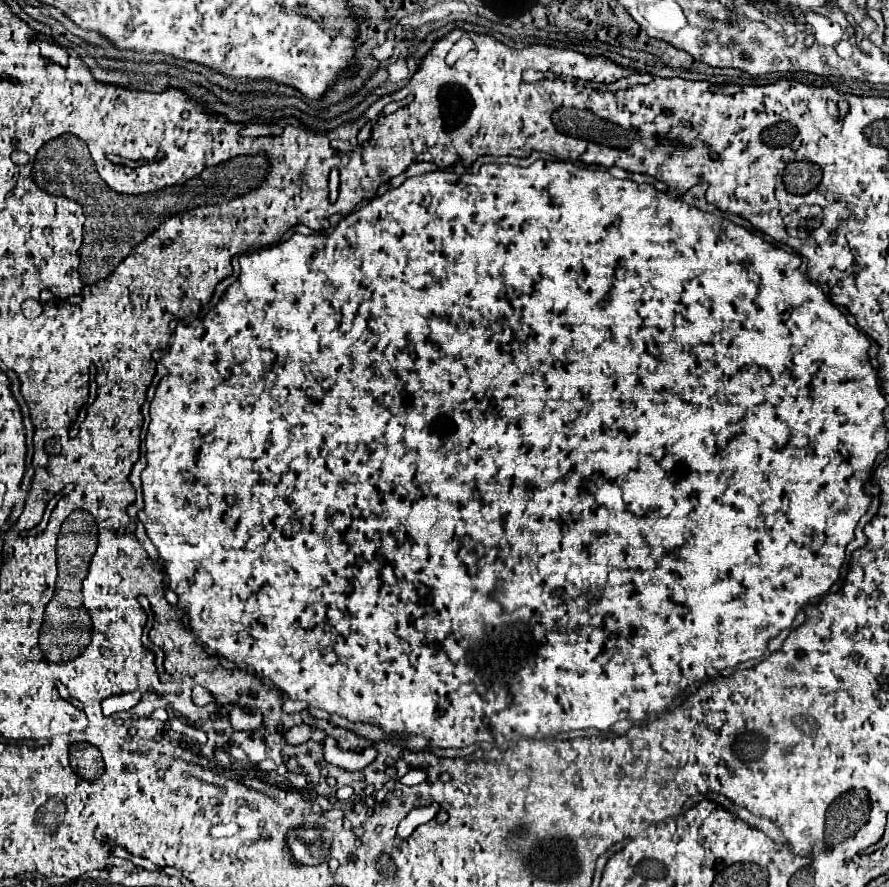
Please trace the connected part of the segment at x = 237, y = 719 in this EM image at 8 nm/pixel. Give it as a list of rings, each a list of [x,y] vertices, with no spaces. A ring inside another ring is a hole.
[[[234,706],[232,712],[230,712],[230,722],[232,722],[232,728],[234,730],[256,730],[260,724],[262,724],[262,712],[260,710],[246,710],[242,706]]]

